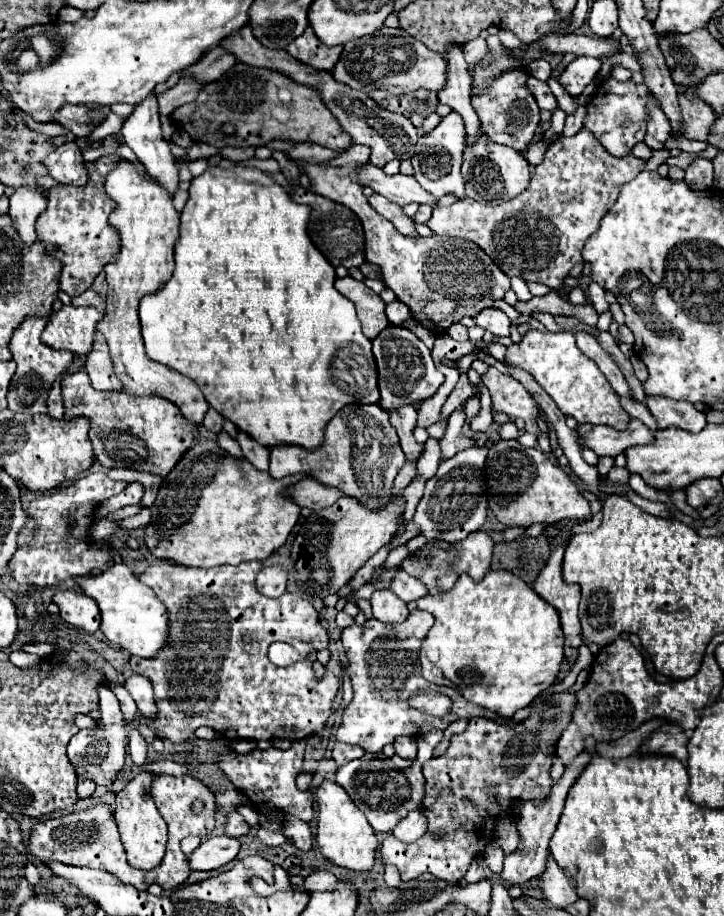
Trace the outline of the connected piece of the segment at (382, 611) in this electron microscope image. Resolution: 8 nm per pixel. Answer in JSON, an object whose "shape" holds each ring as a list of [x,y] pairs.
{"shape":[[[375,590],[371,596],[373,616],[381,622],[403,622],[409,614],[407,604],[399,600],[391,590]]]}

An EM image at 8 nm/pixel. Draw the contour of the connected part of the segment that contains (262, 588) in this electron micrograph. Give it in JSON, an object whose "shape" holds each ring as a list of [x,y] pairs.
{"shape":[[[271,566],[271,568],[263,568],[257,574],[257,590],[269,598],[277,598],[285,592],[285,584],[287,584],[287,576],[289,570],[283,566]]]}

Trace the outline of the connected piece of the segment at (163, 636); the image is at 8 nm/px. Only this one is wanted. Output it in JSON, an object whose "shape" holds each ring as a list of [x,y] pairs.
{"shape":[[[113,564],[109,570],[95,578],[77,578],[83,592],[91,596],[103,616],[101,630],[105,638],[119,644],[129,654],[139,658],[153,658],[169,644],[169,612],[155,592],[137,580],[127,564]]]}

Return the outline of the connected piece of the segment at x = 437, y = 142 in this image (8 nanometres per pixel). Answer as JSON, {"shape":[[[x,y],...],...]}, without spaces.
{"shape":[[[451,112],[439,122],[439,126],[433,132],[419,136],[415,144],[415,154],[411,156],[411,164],[415,170],[417,182],[427,192],[433,192],[435,196],[455,194],[457,198],[465,198],[465,186],[461,178],[463,150],[465,150],[465,126],[461,124],[461,116],[457,112]]]}

